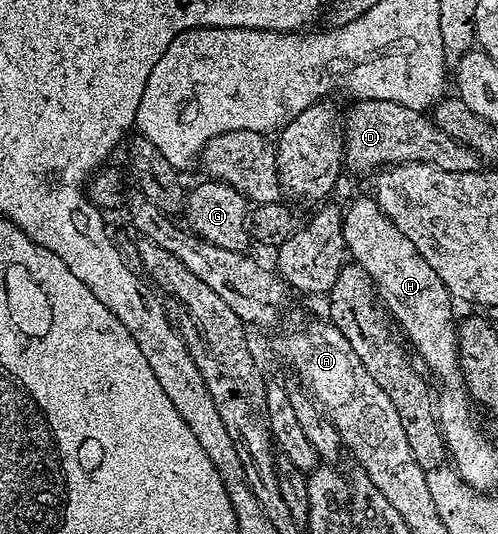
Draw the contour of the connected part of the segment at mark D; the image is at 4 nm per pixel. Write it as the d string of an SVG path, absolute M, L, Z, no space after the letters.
M366 100L353 101L349 110L342 114L342 133L344 136L344 166L352 170L379 171L381 168L401 166L407 162L421 162L430 164L446 172L470 172L481 169L482 163L478 155L466 144L458 144L454 136L446 136L438 124L434 124L427 113L406 108L406 104L394 104L394 100Z

